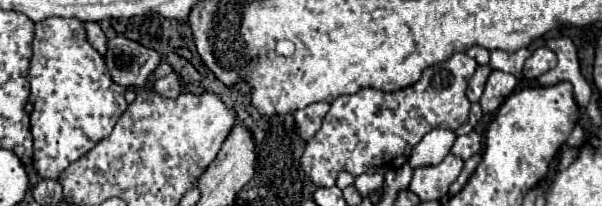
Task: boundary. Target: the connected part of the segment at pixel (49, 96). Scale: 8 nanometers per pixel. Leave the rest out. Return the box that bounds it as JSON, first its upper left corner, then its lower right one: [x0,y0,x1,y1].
[29,20,125,178]

